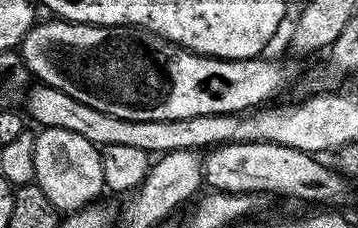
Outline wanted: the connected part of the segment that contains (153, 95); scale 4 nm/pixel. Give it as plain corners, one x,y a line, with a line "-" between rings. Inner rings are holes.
49,19
53,21
38,20
32,29
21,41
19,52
21,62
29,69
30,74
40,84
50,85
56,89
67,91
71,99
79,99
79,103
87,103
87,107
95,107
95,111
103,111
107,115
115,115
115,119
131,119
132,121
166,121
167,119
191,119
195,115
219,115
220,113
242,114
252,111
266,103
272,102
285,89
285,84
293,77
293,69
289,65
280,65
277,61
265,61
264,56
238,61
225,61
221,57
202,57
200,53
192,53
189,49
182,49
180,45
173,44
154,33
146,33
141,27
114,27
112,25
79,25
72,21

